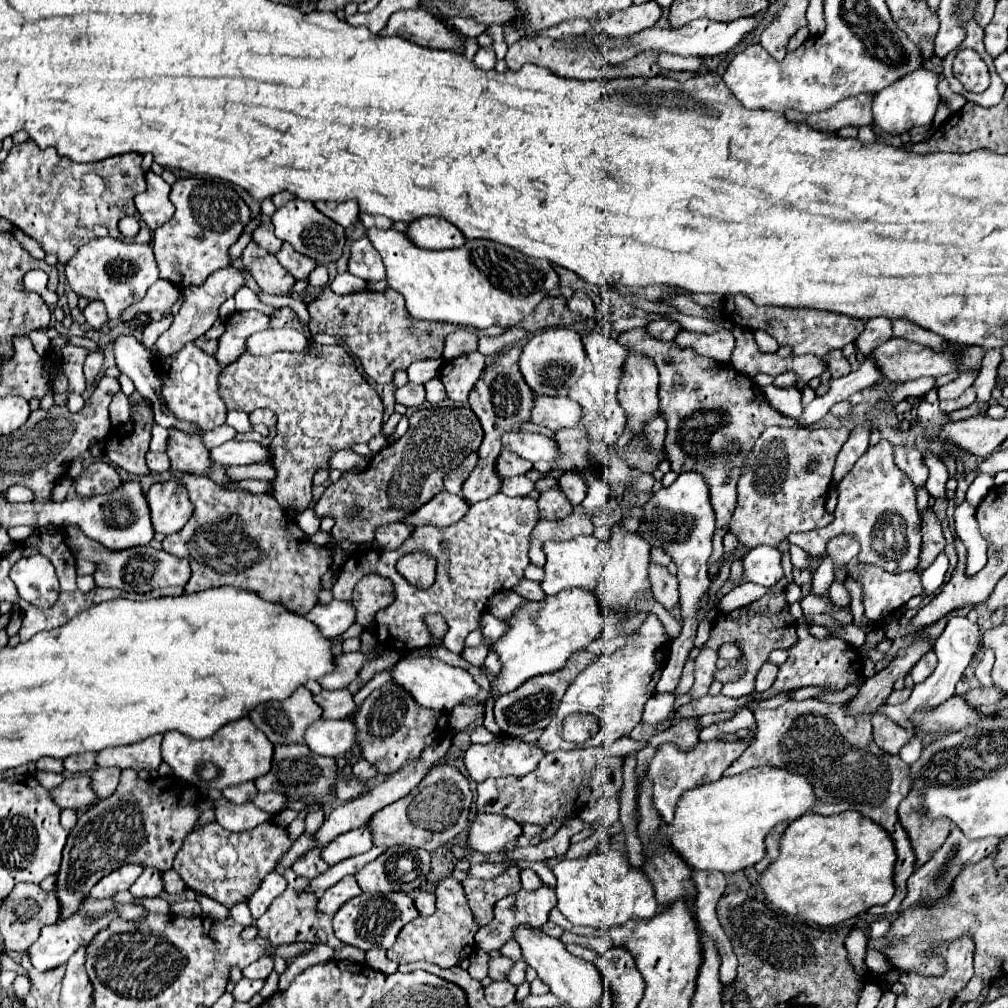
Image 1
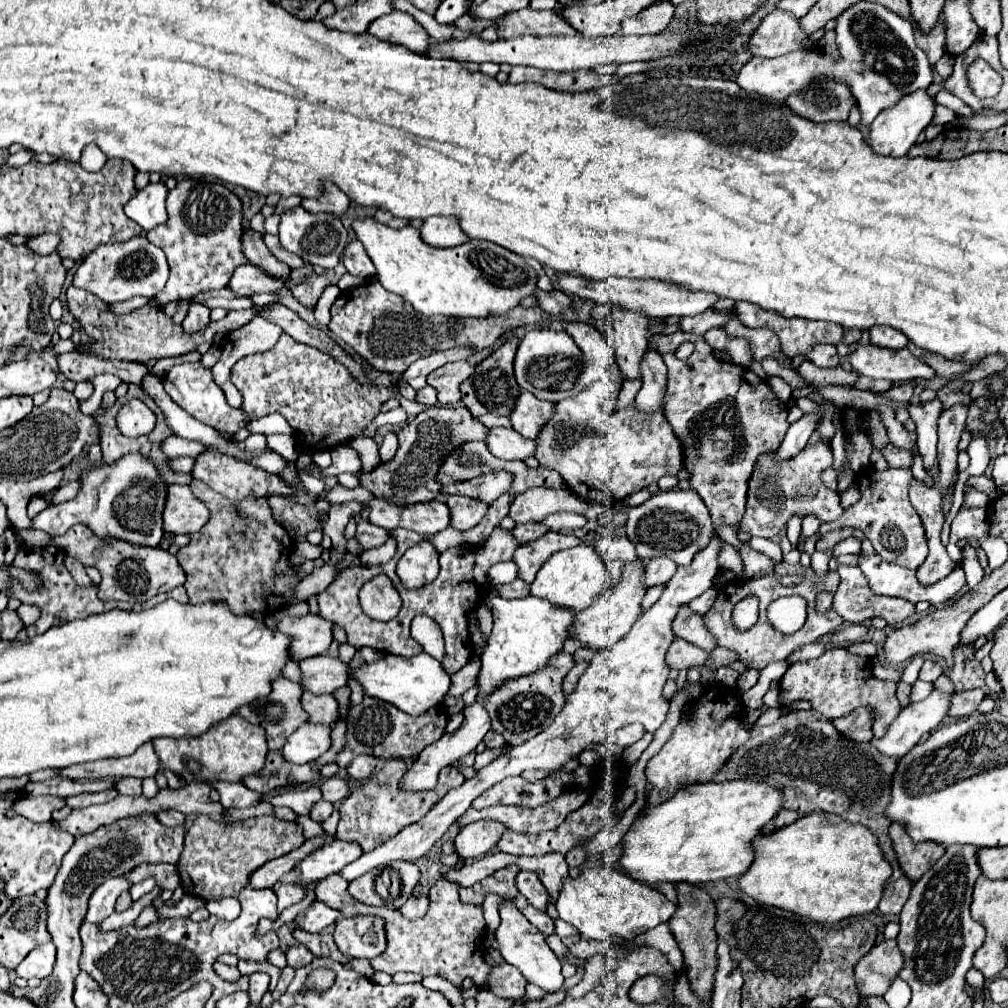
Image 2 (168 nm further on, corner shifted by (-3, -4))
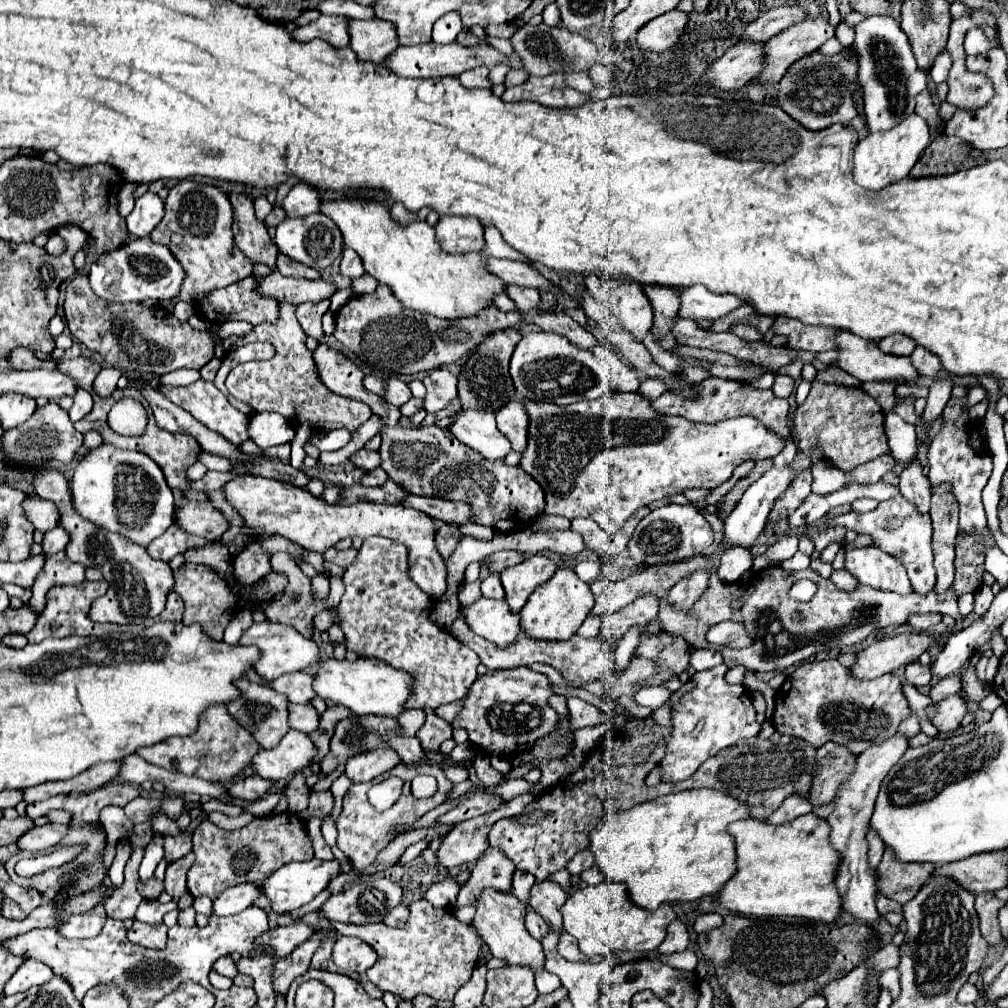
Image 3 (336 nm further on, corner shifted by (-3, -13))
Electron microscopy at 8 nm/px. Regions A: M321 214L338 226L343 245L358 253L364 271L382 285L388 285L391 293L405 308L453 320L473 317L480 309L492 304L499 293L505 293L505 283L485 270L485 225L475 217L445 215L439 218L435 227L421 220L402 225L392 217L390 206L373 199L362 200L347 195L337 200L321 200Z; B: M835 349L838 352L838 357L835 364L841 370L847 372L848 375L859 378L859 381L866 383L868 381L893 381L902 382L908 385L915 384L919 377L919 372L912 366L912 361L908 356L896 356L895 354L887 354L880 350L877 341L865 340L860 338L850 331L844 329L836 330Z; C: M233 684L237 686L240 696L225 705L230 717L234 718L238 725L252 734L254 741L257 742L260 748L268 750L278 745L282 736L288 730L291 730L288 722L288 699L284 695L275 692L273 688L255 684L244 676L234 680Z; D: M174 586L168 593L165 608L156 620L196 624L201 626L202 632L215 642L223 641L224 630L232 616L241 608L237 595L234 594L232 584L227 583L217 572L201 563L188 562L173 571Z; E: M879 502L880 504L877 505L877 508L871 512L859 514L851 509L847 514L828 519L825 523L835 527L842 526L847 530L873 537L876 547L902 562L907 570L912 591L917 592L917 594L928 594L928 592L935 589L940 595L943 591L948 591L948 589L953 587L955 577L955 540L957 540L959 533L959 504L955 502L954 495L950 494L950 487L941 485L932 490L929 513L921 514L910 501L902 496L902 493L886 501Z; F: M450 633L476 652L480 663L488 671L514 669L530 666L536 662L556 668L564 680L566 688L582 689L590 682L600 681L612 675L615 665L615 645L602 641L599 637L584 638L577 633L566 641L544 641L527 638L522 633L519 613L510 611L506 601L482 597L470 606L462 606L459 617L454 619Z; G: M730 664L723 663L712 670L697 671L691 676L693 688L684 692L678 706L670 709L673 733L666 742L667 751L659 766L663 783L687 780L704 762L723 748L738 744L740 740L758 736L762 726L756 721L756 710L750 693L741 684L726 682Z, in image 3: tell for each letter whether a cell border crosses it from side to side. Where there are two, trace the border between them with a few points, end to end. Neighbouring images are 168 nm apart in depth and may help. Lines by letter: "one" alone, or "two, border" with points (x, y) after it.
A: two, border (435, 227), (436, 241), (446, 251), (452, 253), (482, 251)
B: one
C: one
D: two, border (173, 588), (183, 602), (181, 622)
E: two, border (929, 513), (932, 523), (932, 562), (936, 572), (935, 588)
F: two, border (459, 617), (475, 633), (498, 646), (507, 645), (522, 634)
G: one

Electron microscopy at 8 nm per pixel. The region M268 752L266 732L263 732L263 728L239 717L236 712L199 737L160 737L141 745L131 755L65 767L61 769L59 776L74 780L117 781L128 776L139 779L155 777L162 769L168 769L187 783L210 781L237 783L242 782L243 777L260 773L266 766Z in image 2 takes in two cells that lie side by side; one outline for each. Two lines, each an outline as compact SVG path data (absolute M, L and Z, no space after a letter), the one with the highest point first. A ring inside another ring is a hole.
M238 712L199 737L160 737L151 742L161 761L161 768L173 771L187 783L242 782L243 777L255 775L264 769L269 752L263 728L239 717Z
M152 742L136 749L135 753L109 760L97 760L61 769L59 776L74 780L119 780L124 777L144 779L162 771L161 761Z

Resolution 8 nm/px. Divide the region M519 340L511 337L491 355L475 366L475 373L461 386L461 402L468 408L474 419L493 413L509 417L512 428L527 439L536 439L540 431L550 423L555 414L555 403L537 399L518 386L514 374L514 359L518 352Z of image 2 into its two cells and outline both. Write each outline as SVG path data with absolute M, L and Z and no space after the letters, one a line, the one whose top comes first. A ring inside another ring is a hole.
M511 337L491 355L475 366L475 373L461 386L461 402L468 408L474 419L493 413L509 417L522 390L514 374L514 359L518 352L519 340Z
M521 392L509 419L515 432L527 439L536 439L555 414L555 403L537 399L529 392Z

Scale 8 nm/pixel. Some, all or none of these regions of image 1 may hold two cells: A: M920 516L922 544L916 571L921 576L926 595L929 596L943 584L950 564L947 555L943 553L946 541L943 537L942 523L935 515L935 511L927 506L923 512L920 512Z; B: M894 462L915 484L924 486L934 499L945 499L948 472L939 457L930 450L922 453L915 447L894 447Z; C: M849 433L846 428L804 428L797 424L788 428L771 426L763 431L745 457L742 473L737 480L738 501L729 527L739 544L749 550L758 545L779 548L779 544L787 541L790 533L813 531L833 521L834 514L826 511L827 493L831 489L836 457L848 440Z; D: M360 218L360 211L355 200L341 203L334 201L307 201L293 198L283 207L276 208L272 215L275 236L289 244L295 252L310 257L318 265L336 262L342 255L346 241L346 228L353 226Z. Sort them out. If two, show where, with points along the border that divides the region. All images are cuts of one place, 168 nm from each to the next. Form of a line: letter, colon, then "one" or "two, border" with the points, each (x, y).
A: two, border (942, 552), (932, 563), (920, 574)
B: two, border (922, 453), (922, 461), (928, 471), (924, 485)
C: one
D: two, border (314, 203), (321, 212), (345, 228)

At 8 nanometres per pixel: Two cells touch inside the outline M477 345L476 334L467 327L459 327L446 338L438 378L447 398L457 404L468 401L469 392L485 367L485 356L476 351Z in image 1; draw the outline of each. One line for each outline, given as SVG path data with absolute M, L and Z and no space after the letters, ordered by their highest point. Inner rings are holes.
M459 327L451 333L445 341L443 351L443 361L455 359L466 353L477 350L478 338L473 331L468 331L467 327Z
M476 350L443 361L438 378L443 383L447 398L457 404L468 401L469 392L479 379L485 364L485 356Z

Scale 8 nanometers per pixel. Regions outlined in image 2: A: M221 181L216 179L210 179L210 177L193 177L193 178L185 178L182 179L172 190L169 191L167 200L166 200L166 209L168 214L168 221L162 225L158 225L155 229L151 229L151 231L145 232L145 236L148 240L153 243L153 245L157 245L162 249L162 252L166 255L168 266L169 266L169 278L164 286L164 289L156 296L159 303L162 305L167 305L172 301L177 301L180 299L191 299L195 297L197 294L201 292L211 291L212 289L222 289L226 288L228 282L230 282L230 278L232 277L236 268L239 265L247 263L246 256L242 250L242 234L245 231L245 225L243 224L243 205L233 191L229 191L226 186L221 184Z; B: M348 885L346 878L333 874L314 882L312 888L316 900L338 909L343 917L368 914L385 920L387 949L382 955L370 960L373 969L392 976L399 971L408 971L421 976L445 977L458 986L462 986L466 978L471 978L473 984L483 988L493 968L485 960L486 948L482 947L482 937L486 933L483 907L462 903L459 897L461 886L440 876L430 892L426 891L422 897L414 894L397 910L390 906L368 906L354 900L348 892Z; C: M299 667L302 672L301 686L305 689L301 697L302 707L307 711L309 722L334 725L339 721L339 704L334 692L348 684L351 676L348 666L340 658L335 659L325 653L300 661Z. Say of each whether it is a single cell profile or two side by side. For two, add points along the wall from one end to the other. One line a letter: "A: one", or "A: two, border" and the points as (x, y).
A: one
B: two, border (425, 893), (428, 907), (421, 917), (406, 918), (399, 909)
C: two, border (305, 690), (319, 693), (333, 694)

